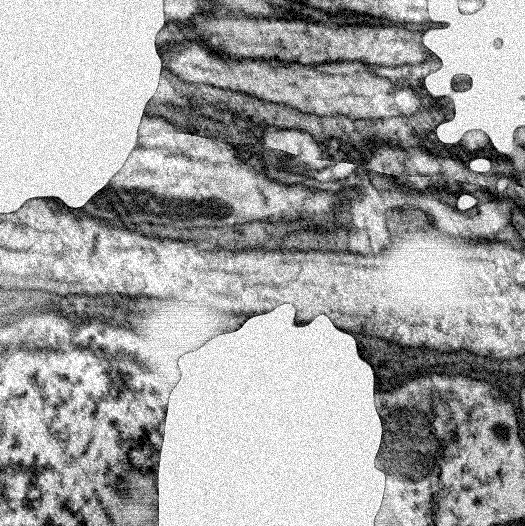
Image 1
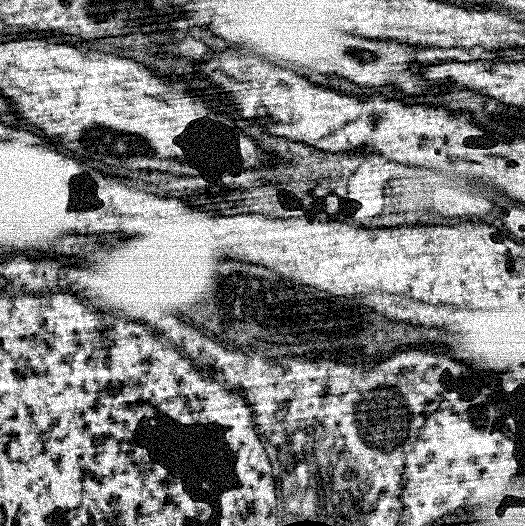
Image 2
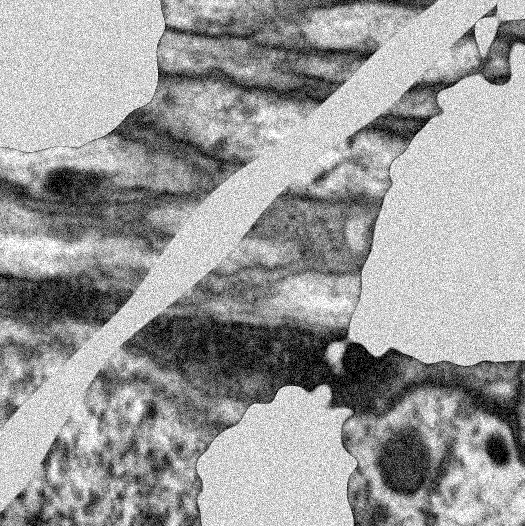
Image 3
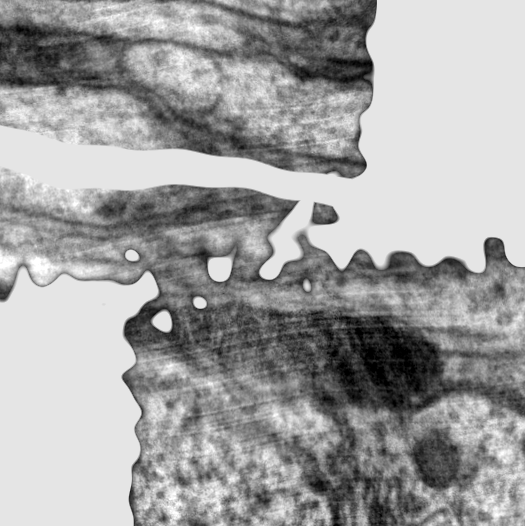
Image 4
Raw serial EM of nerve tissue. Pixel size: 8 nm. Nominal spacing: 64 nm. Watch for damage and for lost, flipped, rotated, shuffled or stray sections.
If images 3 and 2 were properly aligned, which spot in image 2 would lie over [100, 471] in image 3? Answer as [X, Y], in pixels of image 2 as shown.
[83, 404]

